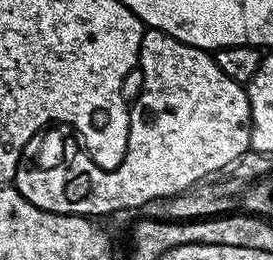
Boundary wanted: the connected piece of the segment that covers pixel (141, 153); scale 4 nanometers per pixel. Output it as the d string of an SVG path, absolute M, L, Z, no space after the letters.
M152 29L143 33L140 48L142 91L138 94L136 124L130 127L128 148L122 163L115 170L109 170L108 176L93 179L88 187L88 202L90 198L90 206L95 210L95 215L111 216L117 210L137 210L140 204L148 204L148 200L183 194L203 180L233 167L242 150L250 150L250 119L238 115L250 104L246 86L236 80L228 80L228 76L220 72L220 64L216 64L213 53L199 46L184 44L164 32Z

